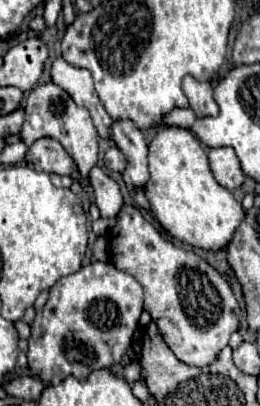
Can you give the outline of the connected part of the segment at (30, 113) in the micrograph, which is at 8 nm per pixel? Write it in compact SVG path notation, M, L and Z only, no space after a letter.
M46 82L46 84L32 88L32 92L26 98L24 114L26 116L24 116L24 124L22 124L22 130L20 130L20 140L26 146L32 146L42 136L56 138L64 146L64 150L76 160L80 174L86 180L92 166L98 161L98 132L92 124L90 112L86 108L76 106L72 102L72 98L60 86Z

